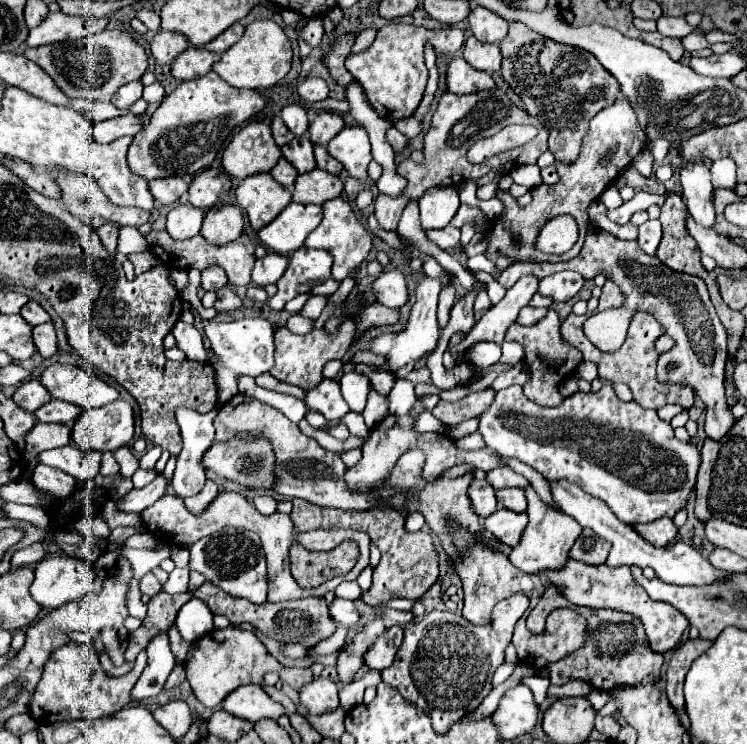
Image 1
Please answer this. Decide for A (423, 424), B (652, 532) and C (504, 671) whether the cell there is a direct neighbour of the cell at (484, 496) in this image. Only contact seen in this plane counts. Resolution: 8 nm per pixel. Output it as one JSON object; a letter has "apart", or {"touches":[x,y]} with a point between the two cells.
{"A":"apart","B":"apart","C":"apart"}

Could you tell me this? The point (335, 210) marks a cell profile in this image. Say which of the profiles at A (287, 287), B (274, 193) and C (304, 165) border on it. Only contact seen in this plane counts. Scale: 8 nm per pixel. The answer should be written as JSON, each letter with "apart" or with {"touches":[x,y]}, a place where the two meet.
{"A":{"touches":[323,250]},"B":"apart","C":"apart"}

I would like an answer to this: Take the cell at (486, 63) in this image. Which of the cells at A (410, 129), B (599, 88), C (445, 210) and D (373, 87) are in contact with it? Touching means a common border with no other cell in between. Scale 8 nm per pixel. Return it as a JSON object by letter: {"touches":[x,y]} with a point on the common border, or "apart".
{"A":"apart","B":{"touches":[501,56]},"C":"apart","D":{"touches":[464,43]}}

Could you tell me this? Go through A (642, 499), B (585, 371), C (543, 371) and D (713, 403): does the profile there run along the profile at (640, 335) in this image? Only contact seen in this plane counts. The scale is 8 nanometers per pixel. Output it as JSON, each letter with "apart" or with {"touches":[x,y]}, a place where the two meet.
{"A":{"touches":[644,407]},"B":{"touches":[594,364]},"C":{"touches":[569,343]},"D":{"touches":[626,332]}}

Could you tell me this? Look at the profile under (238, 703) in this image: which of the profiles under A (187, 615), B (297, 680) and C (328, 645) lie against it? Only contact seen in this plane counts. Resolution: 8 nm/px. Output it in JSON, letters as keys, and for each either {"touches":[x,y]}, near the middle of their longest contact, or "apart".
{"A":"apart","B":"apart","C":"apart"}

